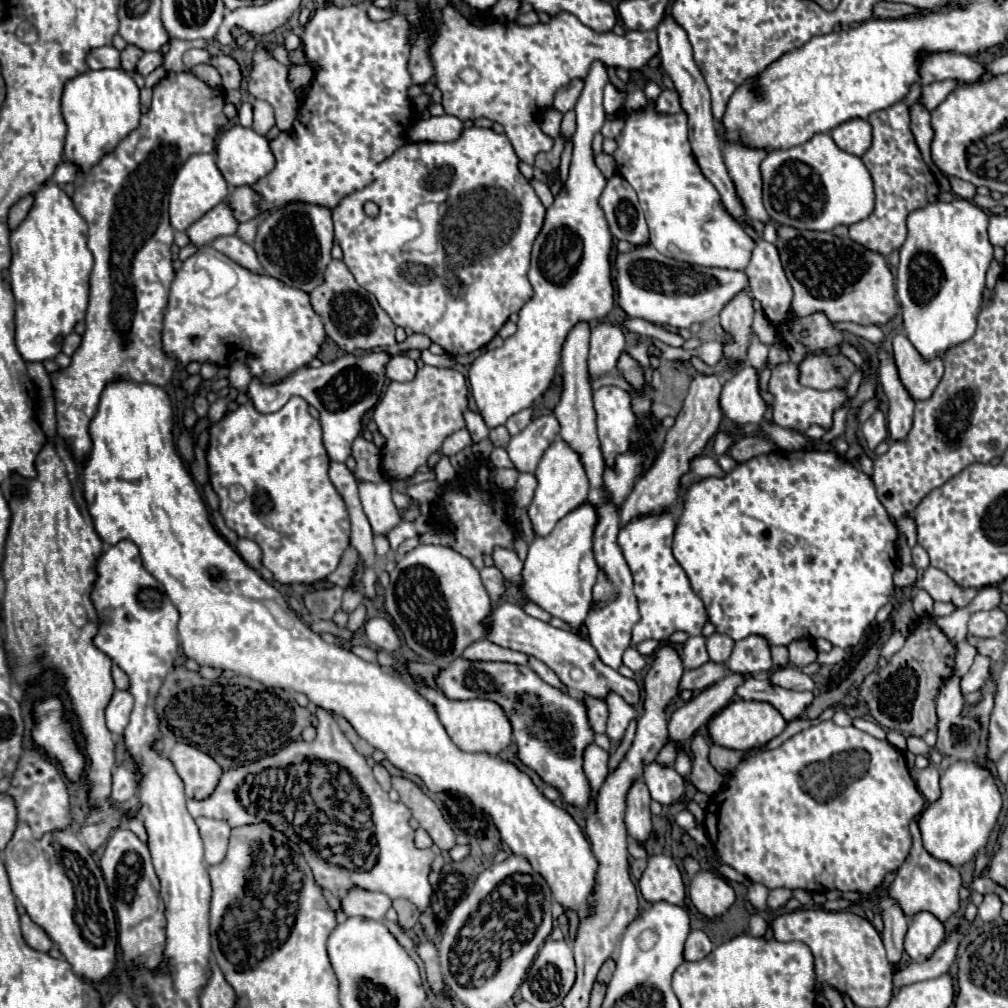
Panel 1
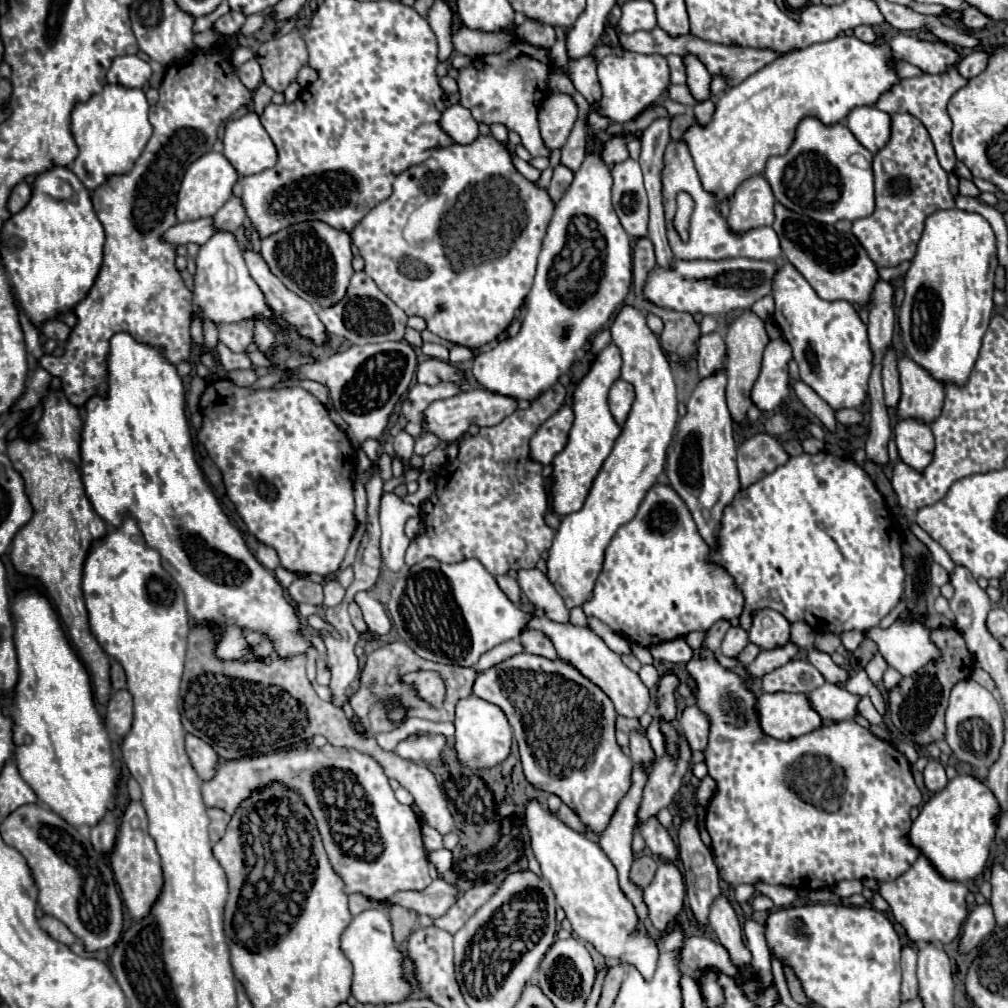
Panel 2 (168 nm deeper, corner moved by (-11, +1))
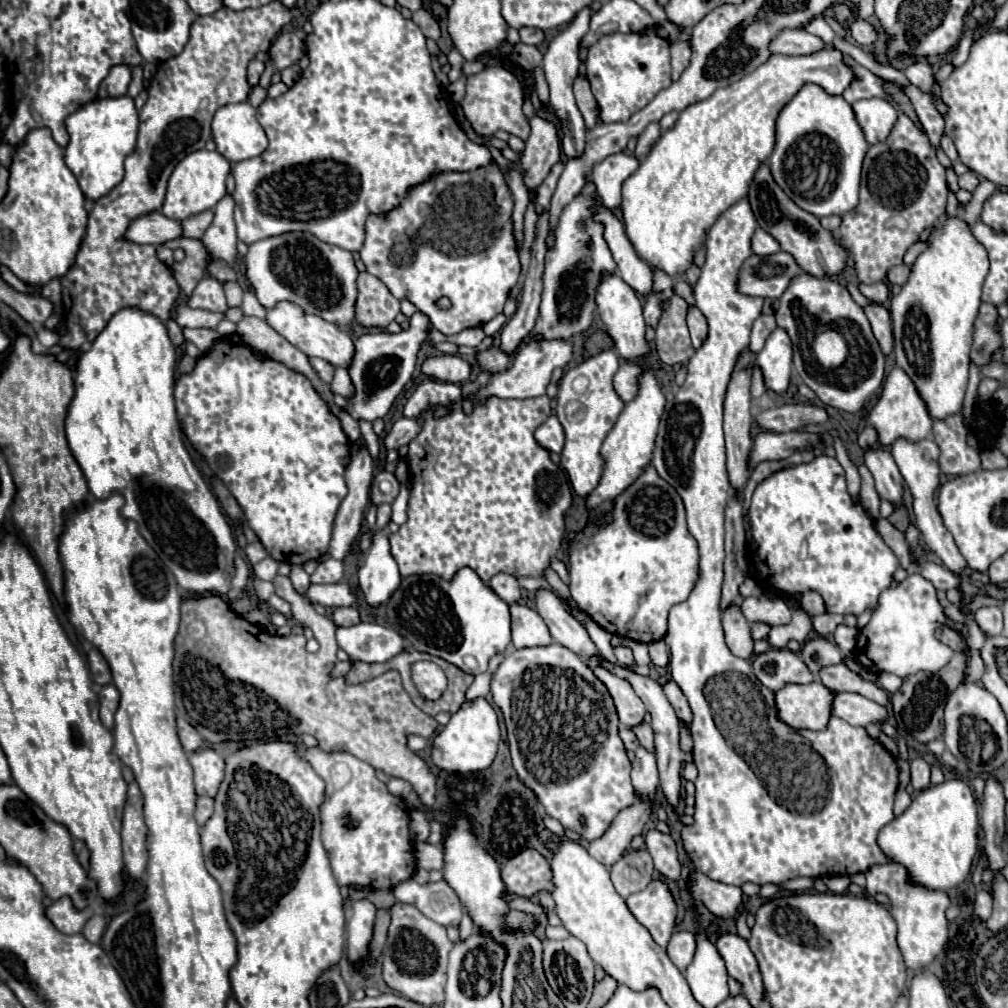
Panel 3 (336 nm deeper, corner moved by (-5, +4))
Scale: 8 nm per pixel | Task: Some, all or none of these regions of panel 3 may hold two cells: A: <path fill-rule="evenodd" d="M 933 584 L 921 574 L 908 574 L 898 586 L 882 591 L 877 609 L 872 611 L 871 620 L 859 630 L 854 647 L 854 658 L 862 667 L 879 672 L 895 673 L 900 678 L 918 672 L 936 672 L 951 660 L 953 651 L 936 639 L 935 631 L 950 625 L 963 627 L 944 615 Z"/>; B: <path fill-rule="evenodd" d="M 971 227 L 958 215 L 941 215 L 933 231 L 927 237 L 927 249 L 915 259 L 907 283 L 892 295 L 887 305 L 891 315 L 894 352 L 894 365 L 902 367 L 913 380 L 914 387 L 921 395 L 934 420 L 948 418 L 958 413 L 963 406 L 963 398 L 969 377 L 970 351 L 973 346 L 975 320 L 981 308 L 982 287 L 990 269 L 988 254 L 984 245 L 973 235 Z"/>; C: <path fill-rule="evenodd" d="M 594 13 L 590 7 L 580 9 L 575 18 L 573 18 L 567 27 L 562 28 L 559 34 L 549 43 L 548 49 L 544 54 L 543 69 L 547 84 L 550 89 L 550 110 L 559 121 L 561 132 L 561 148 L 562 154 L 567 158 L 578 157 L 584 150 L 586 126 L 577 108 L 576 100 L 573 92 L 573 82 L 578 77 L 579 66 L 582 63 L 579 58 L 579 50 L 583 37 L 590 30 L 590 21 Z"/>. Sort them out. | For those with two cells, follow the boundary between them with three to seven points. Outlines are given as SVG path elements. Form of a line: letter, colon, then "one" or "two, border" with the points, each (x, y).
A: one
B: one
C: one

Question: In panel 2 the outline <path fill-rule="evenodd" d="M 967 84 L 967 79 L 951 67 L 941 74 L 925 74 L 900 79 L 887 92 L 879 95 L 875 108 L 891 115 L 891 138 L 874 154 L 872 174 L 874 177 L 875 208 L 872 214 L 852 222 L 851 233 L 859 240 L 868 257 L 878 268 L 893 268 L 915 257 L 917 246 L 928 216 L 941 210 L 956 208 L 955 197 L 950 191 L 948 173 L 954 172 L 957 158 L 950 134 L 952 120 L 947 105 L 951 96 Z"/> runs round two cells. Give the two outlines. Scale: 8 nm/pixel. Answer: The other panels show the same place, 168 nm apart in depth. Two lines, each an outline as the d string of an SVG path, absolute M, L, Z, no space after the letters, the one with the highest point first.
M951 67L941 72L941 74L925 74L919 76L900 79L895 85L891 86L887 92L879 95L875 108L893 115L896 113L909 113L925 126L927 132L934 144L936 156L941 166L946 172L954 172L957 158L955 157L954 148L950 134L952 132L952 120L949 117L947 105L951 96L957 90L963 88L967 84L967 79L959 74L956 67Z
M909 113L891 115L891 138L881 150L874 154L872 174L874 177L875 208L871 215L854 220L850 232L859 240L876 267L893 268L915 257L927 217L941 210L956 208L956 198L950 191L947 180L948 172L939 163L929 132L918 118Z

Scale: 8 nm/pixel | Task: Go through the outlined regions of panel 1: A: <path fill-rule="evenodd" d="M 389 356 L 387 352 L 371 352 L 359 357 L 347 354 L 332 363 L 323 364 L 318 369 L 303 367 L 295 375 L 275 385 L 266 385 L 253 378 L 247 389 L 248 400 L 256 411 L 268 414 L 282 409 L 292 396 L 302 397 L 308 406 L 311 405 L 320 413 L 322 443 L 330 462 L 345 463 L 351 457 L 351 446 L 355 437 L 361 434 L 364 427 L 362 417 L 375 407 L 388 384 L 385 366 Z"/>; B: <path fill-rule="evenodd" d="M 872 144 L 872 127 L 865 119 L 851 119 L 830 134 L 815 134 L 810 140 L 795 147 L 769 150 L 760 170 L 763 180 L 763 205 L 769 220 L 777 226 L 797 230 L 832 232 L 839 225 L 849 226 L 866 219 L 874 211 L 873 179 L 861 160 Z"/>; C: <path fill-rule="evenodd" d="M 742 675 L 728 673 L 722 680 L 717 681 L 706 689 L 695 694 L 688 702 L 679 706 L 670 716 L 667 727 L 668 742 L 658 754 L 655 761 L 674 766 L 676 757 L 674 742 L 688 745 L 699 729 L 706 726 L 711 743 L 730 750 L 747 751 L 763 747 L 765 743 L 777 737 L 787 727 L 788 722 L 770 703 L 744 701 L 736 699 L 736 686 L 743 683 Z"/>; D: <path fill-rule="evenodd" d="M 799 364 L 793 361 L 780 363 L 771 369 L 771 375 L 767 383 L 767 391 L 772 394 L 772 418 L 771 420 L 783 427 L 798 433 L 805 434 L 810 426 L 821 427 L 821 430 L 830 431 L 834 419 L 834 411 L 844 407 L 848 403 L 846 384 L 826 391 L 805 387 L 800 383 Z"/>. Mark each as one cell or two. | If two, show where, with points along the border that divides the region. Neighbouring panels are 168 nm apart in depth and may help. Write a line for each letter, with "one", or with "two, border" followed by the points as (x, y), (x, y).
A: one
B: two, border (830, 134), (831, 139), (840, 148), (856, 154), (860, 158)
C: two, border (735, 699), (728, 702), (706, 725)
D: one

